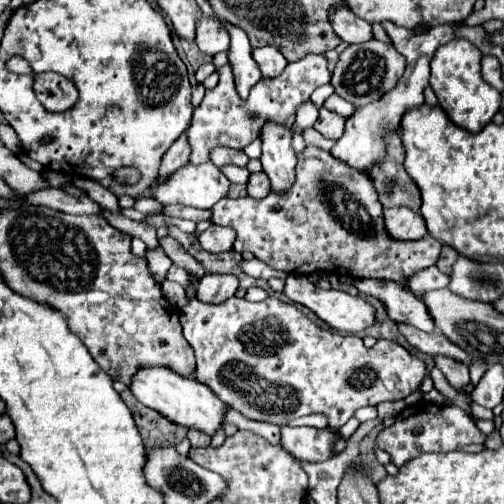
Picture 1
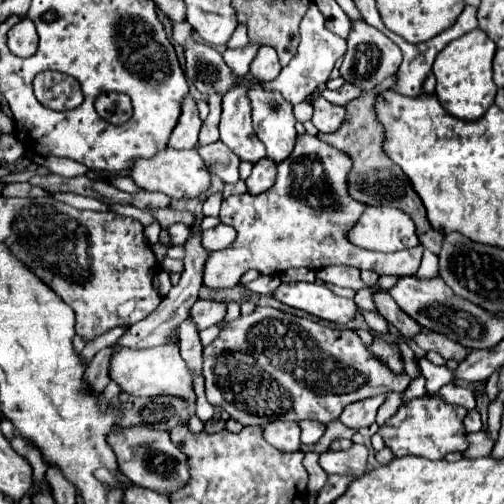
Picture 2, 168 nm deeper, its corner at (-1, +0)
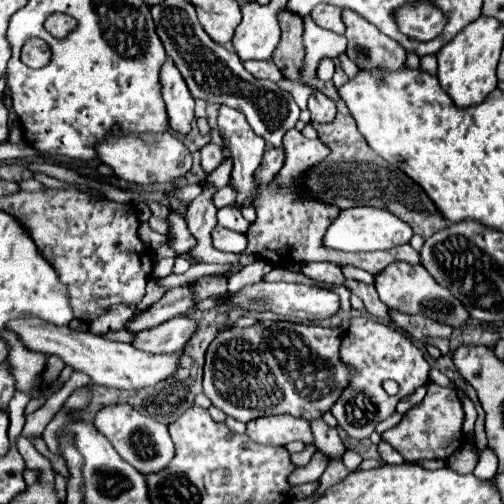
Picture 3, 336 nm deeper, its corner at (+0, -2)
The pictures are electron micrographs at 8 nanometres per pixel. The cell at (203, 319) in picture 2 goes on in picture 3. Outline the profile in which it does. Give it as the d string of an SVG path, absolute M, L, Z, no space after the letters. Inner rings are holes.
M177 316L151 330L141 330L135 336L133 346L153 354L169 354L185 348L185 344L193 338L195 332L197 324L189 316Z

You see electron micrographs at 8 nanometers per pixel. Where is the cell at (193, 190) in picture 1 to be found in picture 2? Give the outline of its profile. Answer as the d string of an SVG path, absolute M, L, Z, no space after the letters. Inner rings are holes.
M168 146L156 152L152 158L136 158L128 176L132 176L136 186L150 192L162 192L172 198L196 198L210 186L210 172L196 150L174 150Z

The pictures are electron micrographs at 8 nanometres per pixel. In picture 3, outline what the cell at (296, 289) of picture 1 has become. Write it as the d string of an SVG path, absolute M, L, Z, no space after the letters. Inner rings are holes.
M259 282L247 288L241 288L239 292L231 294L227 298L229 306L243 306L243 308L251 308L251 310L271 310L275 314L281 316L291 316L297 320L325 320L331 318L339 312L339 296L331 290L319 288L319 286L307 286L307 284L287 284L287 282Z

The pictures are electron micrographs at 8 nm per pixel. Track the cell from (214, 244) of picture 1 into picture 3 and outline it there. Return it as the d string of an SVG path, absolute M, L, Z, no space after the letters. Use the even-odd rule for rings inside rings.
M215 228L215 232L211 232L213 236L213 246L217 250L223 250L223 252L243 252L245 246L247 246L247 238L241 234L241 232L233 232L233 230L227 230L227 228Z

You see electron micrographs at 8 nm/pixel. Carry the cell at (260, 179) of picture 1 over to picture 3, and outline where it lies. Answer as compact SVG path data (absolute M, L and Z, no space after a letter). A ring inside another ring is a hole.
M269 148L261 160L261 166L255 170L255 182L259 184L259 188L267 186L275 176L277 172L281 170L283 166L283 160L285 160L285 152L283 150L277 150L277 148Z

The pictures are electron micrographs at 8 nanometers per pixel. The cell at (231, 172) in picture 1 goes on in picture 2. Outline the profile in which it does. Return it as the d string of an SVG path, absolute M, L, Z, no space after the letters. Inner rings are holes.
M216 142L216 146L198 146L196 148L198 154L202 156L202 160L208 164L210 172L220 176L222 182L226 184L234 184L238 182L238 164L240 158L224 144L224 142Z

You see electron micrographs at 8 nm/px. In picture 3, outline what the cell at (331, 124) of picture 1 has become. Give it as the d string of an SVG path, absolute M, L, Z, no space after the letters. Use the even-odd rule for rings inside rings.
M315 92L311 98L309 98L309 112L311 112L311 120L313 122L331 122L335 120L335 114L337 114L337 108L335 108L335 102L331 98L327 98L325 94L321 92Z

